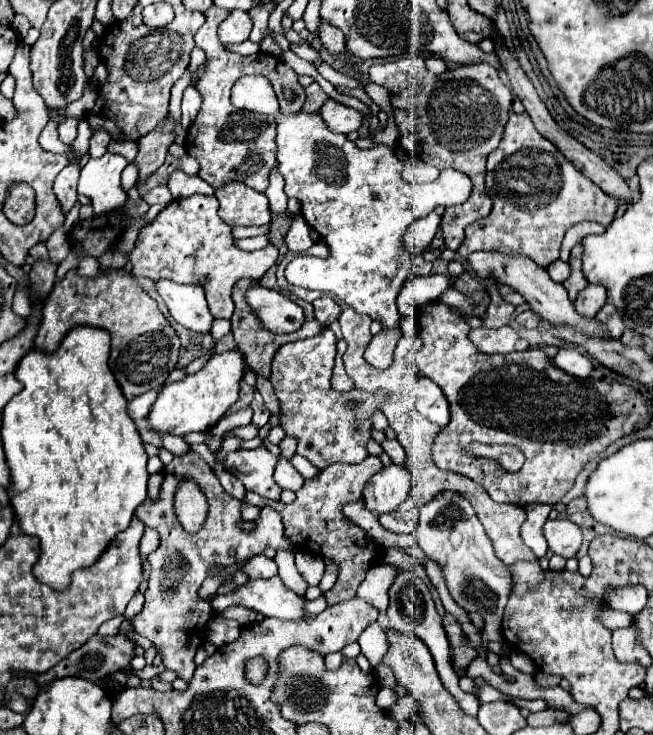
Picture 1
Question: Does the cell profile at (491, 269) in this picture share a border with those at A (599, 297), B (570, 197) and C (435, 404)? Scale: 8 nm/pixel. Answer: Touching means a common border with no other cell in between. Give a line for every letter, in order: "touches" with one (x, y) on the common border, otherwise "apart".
A: touches (581, 314)
B: touches (508, 252)
C: apart

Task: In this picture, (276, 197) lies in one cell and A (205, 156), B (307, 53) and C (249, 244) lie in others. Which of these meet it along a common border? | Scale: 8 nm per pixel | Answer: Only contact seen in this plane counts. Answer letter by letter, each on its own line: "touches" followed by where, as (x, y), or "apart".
A: touches (269, 177)
B: apart
C: apart

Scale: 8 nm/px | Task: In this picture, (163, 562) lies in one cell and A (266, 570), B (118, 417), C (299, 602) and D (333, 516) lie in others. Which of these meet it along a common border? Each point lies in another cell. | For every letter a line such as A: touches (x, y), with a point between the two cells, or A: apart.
A: touches (251, 558)
B: touches (138, 507)
C: touches (210, 606)
D: touches (282, 524)

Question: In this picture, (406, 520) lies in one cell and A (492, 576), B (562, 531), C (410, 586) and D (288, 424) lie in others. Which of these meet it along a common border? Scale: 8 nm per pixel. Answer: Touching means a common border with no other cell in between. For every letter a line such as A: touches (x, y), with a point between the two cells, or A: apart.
A: touches (418, 521)
B: apart
C: apart
D: apart

